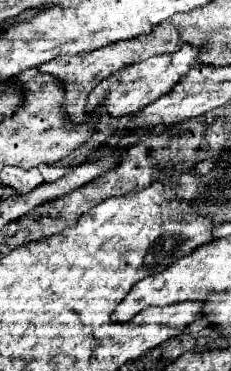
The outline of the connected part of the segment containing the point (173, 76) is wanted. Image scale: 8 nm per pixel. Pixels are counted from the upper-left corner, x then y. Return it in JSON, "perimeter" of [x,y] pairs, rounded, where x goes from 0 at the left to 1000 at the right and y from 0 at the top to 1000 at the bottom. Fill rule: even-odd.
{"perimeter":[[[797,119],[753,146],[658,151],[606,173],[563,173],[554,183],[528,183],[494,205],[468,205],[424,232],[407,232],[407,243],[390,248],[390,259],[372,270],[364,302],[390,313],[407,302],[407,291],[442,286],[442,291],[459,291],[468,313],[519,318],[519,313],[554,313],[554,307],[615,296],[632,280],[684,270],[684,259],[710,259],[719,248],[736,248],[736,237],[779,216],[779,205],[797,205],[857,167],[857,146],[866,146],[866,129],[831,129],[823,119]]]}

